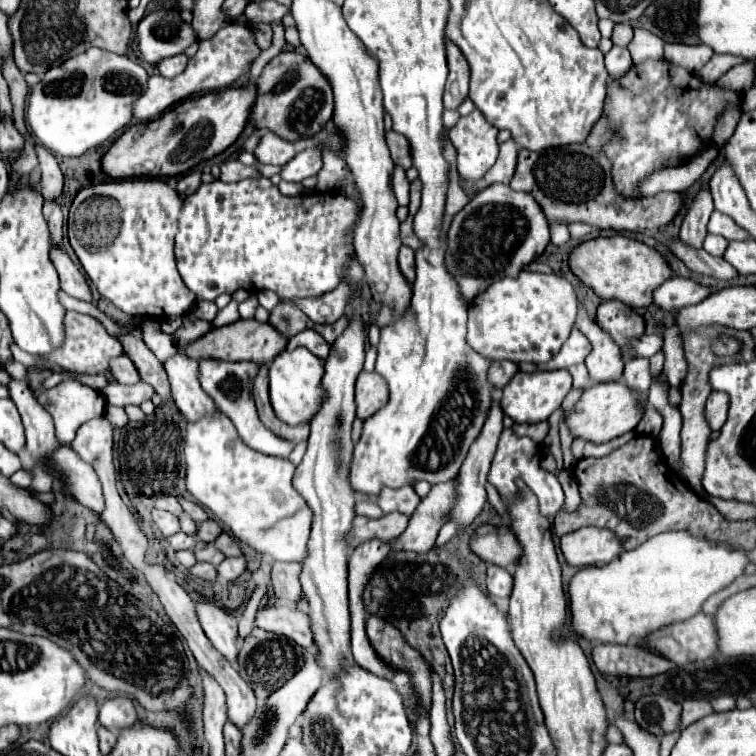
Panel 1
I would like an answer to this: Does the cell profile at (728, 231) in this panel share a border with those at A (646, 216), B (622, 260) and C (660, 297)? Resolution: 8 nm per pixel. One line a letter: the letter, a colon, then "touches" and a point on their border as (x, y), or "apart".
A: apart
B: apart
C: apart

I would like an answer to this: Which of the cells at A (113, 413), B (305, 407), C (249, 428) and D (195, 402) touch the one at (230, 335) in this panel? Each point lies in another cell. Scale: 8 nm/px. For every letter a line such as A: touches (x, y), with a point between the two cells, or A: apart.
A: apart
B: touches (276, 354)
C: touches (228, 361)
D: touches (190, 356)

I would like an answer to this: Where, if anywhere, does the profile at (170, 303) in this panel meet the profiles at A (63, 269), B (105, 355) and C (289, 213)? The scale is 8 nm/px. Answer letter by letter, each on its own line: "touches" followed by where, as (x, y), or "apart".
A: touches (85, 277)
B: apart
C: touches (175, 257)

